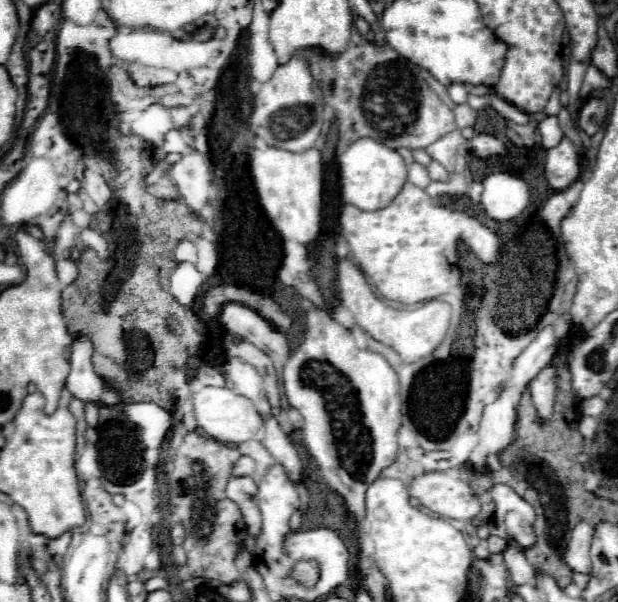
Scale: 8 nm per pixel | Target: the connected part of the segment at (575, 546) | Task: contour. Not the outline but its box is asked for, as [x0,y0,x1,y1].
[563,527,591,573]

